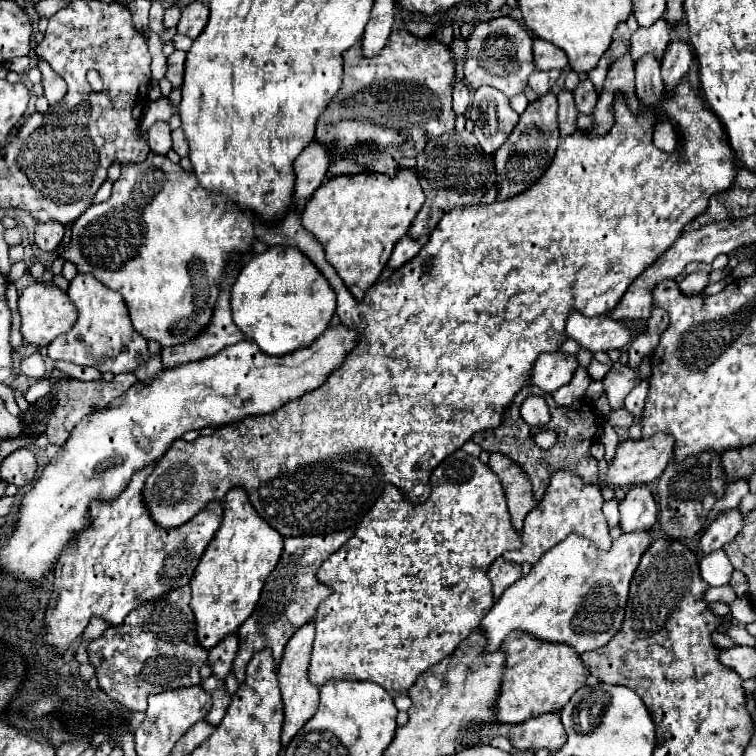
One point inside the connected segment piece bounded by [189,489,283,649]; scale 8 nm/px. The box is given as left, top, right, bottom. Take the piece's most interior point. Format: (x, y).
(227, 582)

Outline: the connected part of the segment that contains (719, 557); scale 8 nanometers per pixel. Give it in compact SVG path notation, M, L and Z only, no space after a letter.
M725 551L721 553L709 553L703 557L703 581L709 587L723 587L729 583L731 573L733 573L733 565L729 563Z

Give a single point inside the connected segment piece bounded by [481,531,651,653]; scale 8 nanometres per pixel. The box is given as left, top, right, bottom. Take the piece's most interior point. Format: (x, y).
(575, 595)

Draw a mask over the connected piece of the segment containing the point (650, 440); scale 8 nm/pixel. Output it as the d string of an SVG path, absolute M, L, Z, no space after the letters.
M657 433L655 437L647 437L647 439L625 439L623 443L619 443L617 453L613 457L613 461L607 467L605 479L601 479L603 485L607 487L623 487L623 485L643 485L643 483L653 483L655 479L659 479L659 475L665 471L667 463L671 461L671 449L673 449L671 437L667 437L665 433Z

